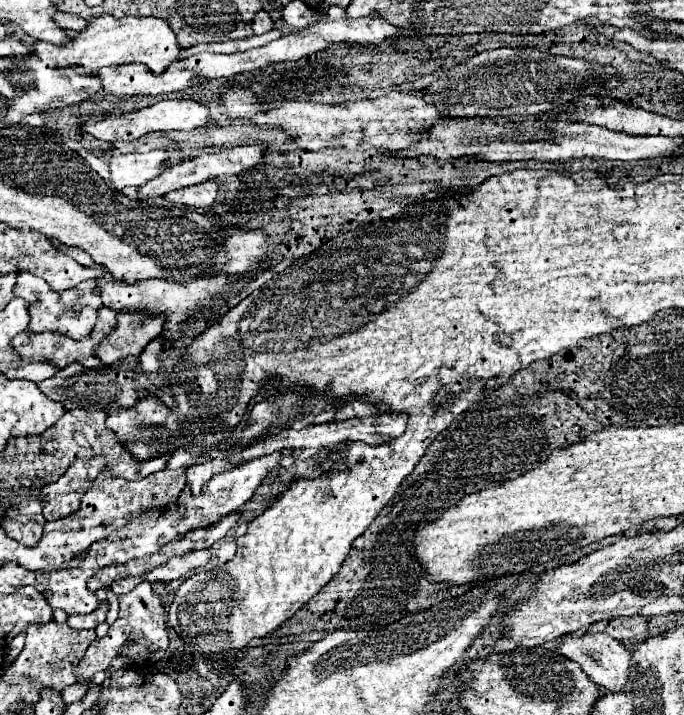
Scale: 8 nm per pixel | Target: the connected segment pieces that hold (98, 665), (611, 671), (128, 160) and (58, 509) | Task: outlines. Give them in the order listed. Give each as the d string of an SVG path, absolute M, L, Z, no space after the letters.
M148 582L138 584L132 592L122 594L118 598L120 602L120 616L118 620L108 628L108 634L96 642L92 642L84 654L84 658L76 666L76 680L80 684L90 682L92 676L104 668L110 666L110 662L118 656L128 656L132 660L142 660L144 666L152 668L158 664L168 648L168 630L166 630L166 612L162 606L162 600L154 596L152 586Z
M570 632L570 634L564 634L560 636L560 644L558 644L558 652L568 658L568 660L574 660L576 664L580 664L580 668L592 678L592 682L596 682L598 686L606 688L606 690L612 690L612 692L618 692L622 690L622 686L626 684L628 680L628 668L630 668L630 650L614 640L612 636L604 634L604 632L584 632L584 634L578 634L578 632Z
M154 150L146 154L116 154L112 156L110 168L110 182L116 190L126 186L142 186L148 180L156 178L164 166L162 160L168 156L164 150Z
M94 456L76 460L68 472L60 476L58 482L48 484L44 488L44 518L46 520L58 520L64 516L70 516L80 508L80 498L84 492L92 486L92 480L104 470L106 458Z

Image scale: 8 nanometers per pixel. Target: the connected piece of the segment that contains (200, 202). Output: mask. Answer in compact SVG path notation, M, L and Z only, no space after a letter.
M202 182L198 186L188 186L184 190L174 190L164 196L172 206L188 206L188 208L208 208L214 204L218 192L216 182Z

